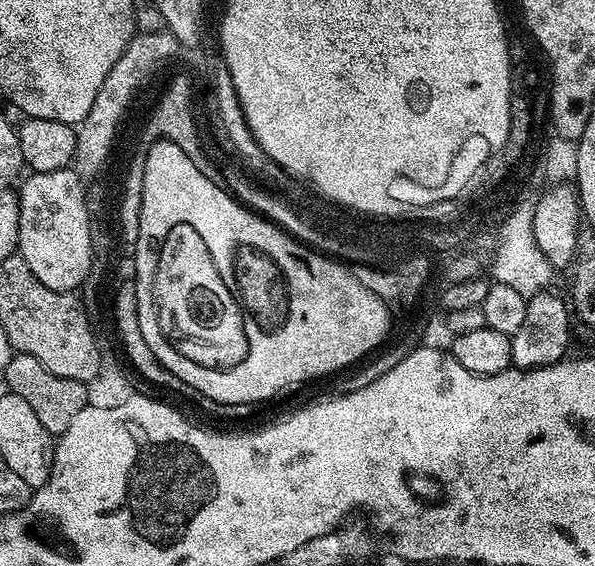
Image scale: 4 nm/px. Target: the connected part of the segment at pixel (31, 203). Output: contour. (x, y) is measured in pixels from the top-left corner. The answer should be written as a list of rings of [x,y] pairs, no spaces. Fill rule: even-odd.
[[[67,167],[57,169],[56,171],[44,171],[43,173],[31,172],[30,178],[23,183],[22,189],[17,190],[18,206],[20,207],[20,235],[18,236],[17,256],[24,259],[24,263],[28,263],[32,275],[36,275],[36,279],[40,279],[40,283],[44,283],[44,287],[52,287],[52,291],[64,291],[65,293],[74,293],[81,290],[82,287],[78,281],[82,281],[82,273],[86,273],[86,265],[90,265],[90,237],[86,237],[86,223],[92,219],[92,212],[86,206],[86,189],[83,180],[75,173],[73,168]]]

